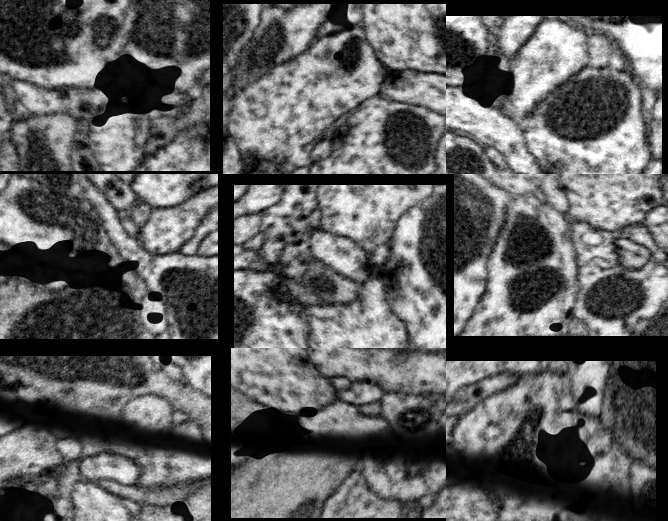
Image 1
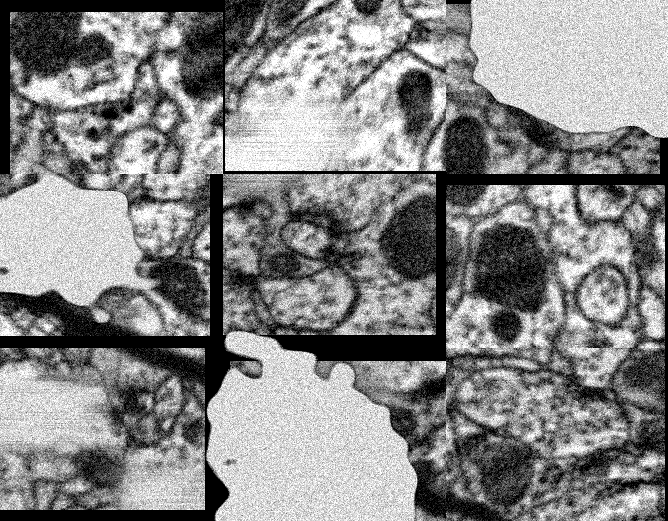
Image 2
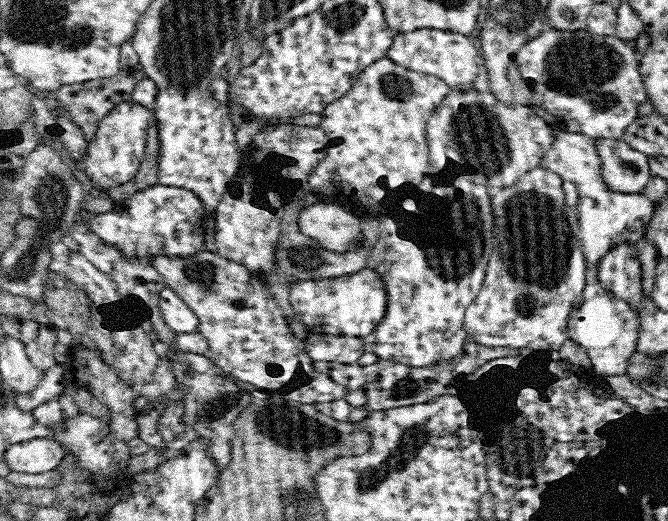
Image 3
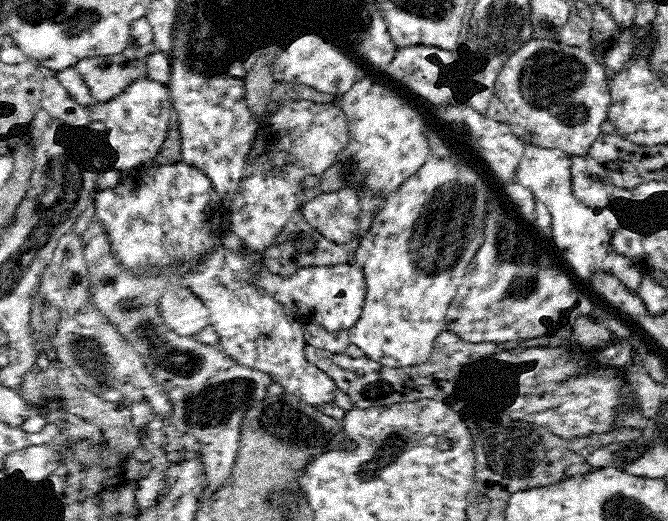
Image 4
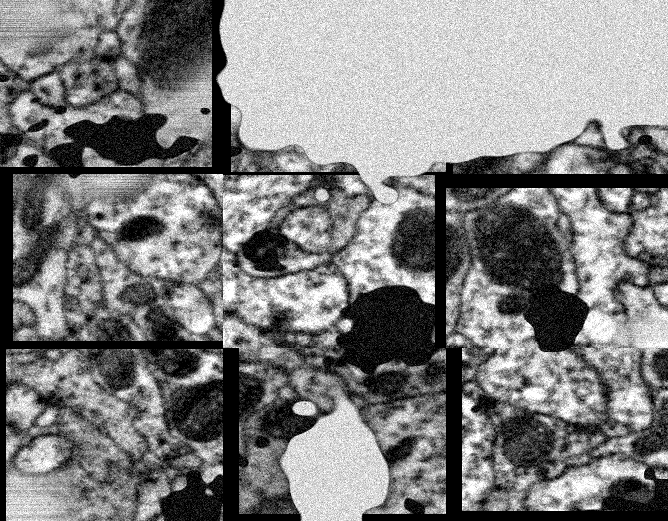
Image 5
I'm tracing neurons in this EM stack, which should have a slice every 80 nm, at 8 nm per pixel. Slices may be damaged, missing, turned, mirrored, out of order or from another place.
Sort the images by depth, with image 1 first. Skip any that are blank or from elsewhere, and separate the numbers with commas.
1, 2, 3, 4, 5

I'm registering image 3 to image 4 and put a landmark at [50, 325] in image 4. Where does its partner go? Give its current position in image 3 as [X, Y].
[74, 304]

